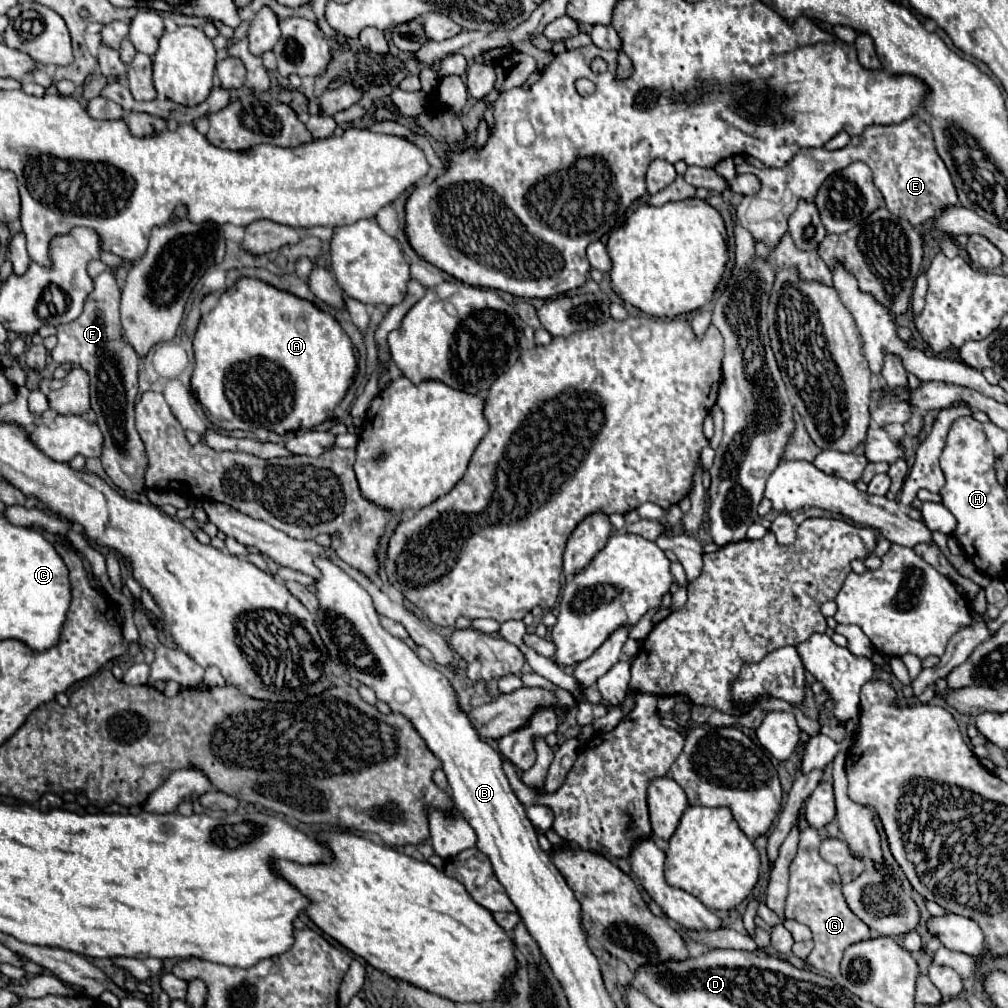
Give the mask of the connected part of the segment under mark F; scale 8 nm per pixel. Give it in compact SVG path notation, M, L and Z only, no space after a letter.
M103 271L93 279L93 285L95 289L89 293L83 313L75 321L57 327L57 347L51 351L51 357L55 363L71 363L87 371L91 379L91 409L97 413L97 425L105 433L101 457L103 469L119 489L141 493L141 489L145 489L147 455L133 419L139 355L123 339L123 327L119 319L121 289L117 285L115 273Z

